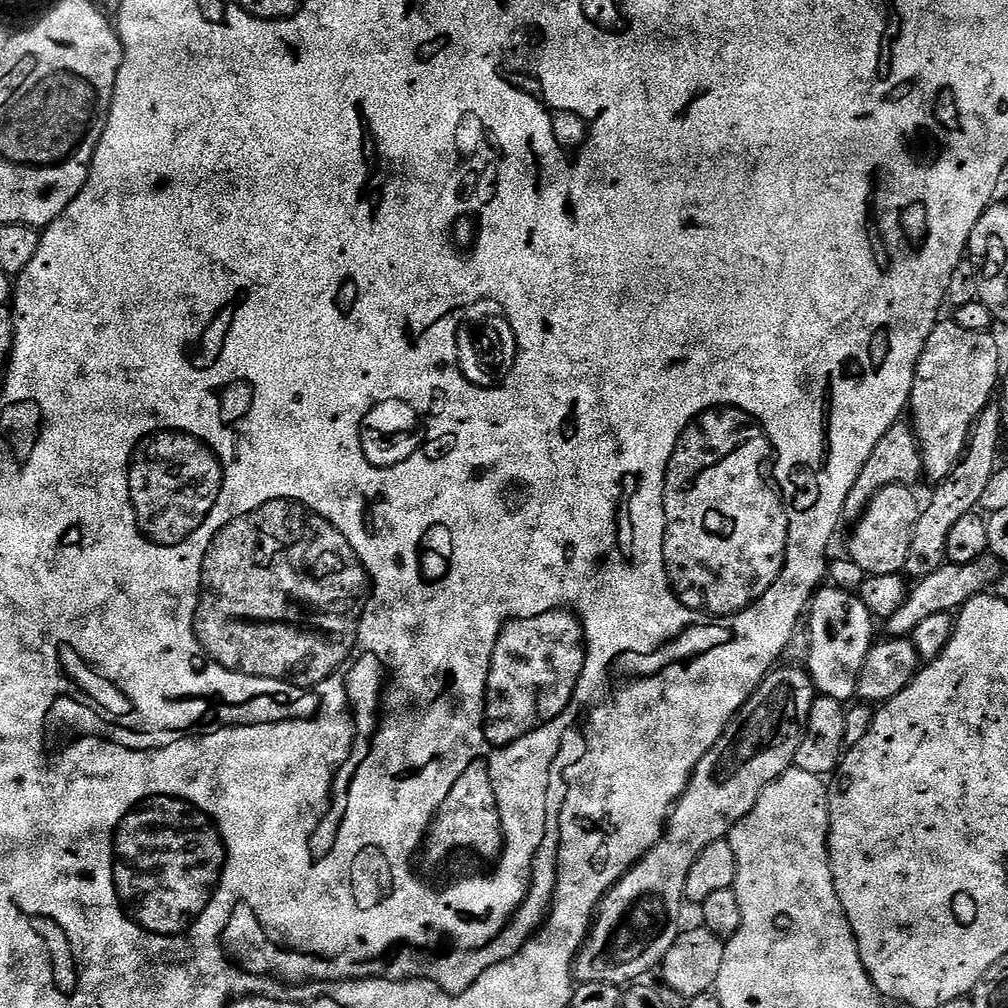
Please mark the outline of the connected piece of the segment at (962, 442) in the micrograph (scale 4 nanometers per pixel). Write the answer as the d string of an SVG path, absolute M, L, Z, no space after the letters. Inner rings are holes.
M955 319L946 320L937 323L922 350L922 358L918 358L910 401L910 423L920 443L924 476L932 482L946 479L960 464L972 425L989 407L988 399L993 399L1001 379L1000 344L995 335L962 330Z

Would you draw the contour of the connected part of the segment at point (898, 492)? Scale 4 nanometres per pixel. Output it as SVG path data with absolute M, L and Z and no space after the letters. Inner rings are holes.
M895 484L879 491L863 516L855 521L852 532L852 542L848 548L850 558L862 566L868 576L894 576L904 572L904 564L910 554L910 542L914 538L916 523L922 511L922 500L915 496L913 489L907 484Z

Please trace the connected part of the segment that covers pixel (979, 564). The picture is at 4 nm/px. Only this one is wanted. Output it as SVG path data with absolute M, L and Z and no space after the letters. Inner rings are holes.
M995 558L975 560L969 564L949 564L946 562L941 568L934 570L934 574L923 577L917 583L920 584L917 588L915 585L909 591L901 608L887 620L887 635L892 638L908 638L911 637L912 631L919 624L926 622L926 618L930 618L930 614L955 613L963 608L966 602L970 602L970 598L991 589L1002 575L1000 568L1002 568L1001 561Z

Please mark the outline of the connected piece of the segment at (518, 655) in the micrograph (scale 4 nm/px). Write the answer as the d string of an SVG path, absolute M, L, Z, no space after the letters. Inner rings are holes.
M569 609L508 621L492 655L484 724L512 740L561 716L580 681L585 655L584 628Z

